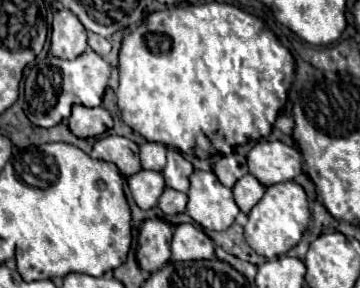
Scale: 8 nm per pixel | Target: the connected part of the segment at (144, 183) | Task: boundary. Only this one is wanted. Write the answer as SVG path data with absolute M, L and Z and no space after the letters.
M140 170L140 172L136 172L134 176L128 178L128 186L130 186L134 202L142 210L150 210L152 206L156 206L162 190L166 188L162 174L154 172L154 170Z

